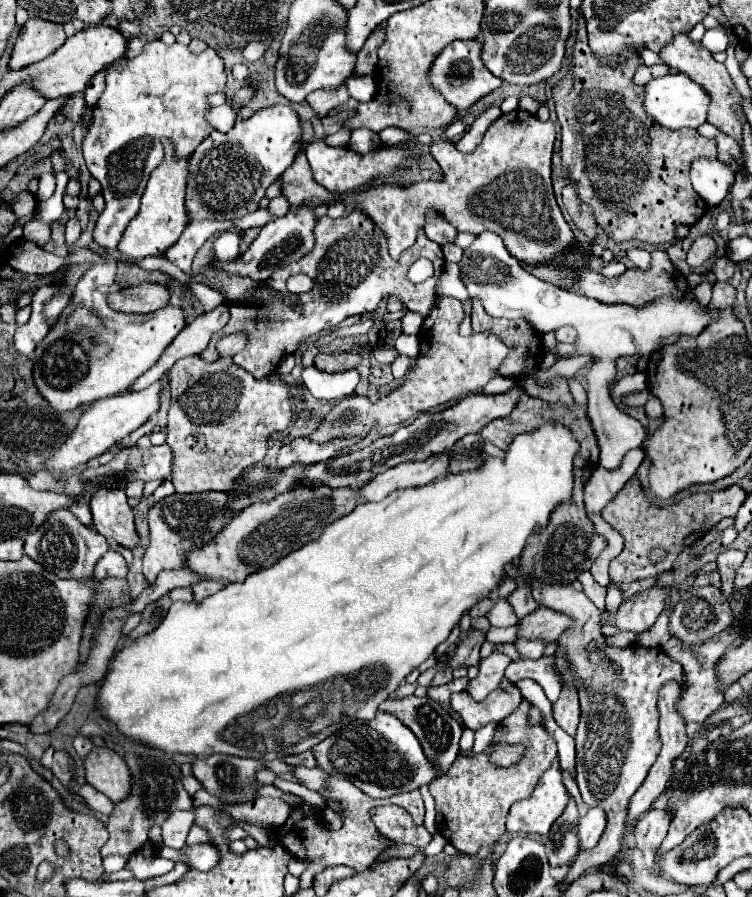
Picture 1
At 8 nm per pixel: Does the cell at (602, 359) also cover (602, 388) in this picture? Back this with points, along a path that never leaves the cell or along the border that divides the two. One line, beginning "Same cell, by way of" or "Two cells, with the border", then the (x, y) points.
Same cell, by way of (600, 375)

